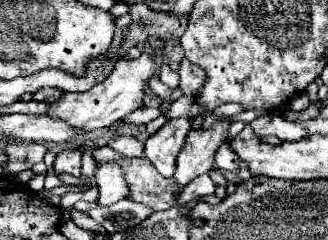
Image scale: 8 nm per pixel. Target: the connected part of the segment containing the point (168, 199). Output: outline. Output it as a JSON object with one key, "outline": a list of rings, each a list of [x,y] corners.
{"outline":[[[96,146],[92,150],[92,156],[98,164],[114,162],[120,164],[124,170],[126,184],[130,188],[128,198],[152,208],[154,212],[166,210],[174,204],[174,180],[166,180],[158,174],[158,170],[152,168],[150,160],[146,156],[140,158],[128,158],[118,152],[114,152],[110,146]]]}

